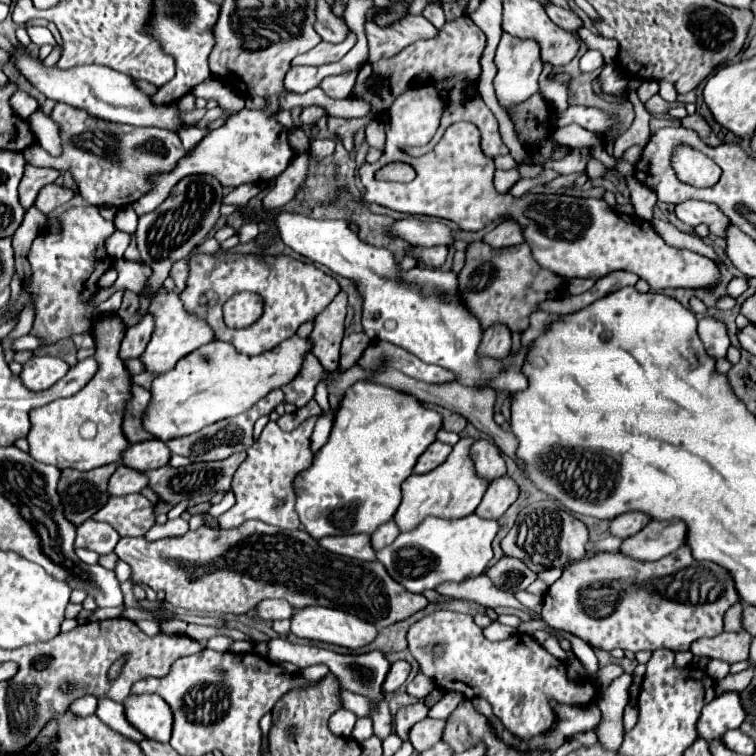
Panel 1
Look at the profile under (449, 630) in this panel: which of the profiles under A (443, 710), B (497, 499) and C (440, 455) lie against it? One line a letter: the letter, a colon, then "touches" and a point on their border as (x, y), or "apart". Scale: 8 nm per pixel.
A: touches (457, 693)
B: apart
C: apart

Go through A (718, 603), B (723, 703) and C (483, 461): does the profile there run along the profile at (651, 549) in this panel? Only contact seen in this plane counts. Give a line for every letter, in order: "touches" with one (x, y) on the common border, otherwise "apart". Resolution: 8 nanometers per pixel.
A: touches (649, 560)
B: apart
C: apart

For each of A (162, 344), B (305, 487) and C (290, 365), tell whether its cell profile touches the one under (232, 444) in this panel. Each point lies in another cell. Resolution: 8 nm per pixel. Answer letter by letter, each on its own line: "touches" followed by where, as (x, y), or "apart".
A: apart
B: apart
C: touches (223, 418)

